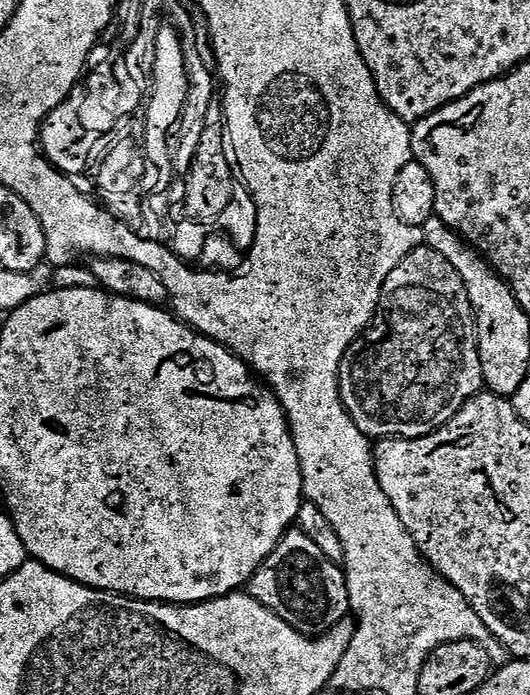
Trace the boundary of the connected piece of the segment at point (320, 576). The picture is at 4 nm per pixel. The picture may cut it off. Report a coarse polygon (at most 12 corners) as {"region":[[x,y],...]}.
{"region":[[285,532],[246,588],[303,636],[350,612],[343,567]]}

